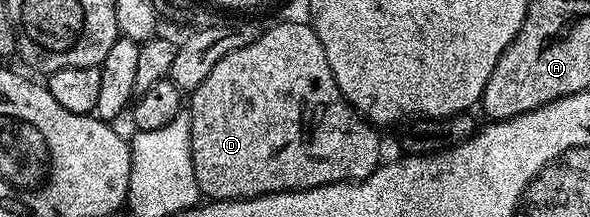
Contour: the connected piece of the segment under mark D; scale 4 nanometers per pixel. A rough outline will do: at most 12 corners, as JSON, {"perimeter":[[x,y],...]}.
{"perimeter":[[312,24],[223,55],[192,90],[202,194],[361,181],[380,132]]}

